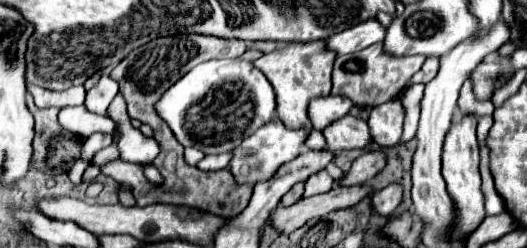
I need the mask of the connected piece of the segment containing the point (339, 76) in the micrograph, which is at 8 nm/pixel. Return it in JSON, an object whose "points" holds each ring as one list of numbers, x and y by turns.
{"points":[[377,42,361,52,353,52,347,56,339,56,333,66,333,94,347,96,357,106,379,106,393,98,399,98,403,90,409,86,411,76,423,66,425,56,407,56,393,58,383,52,383,44]]}

